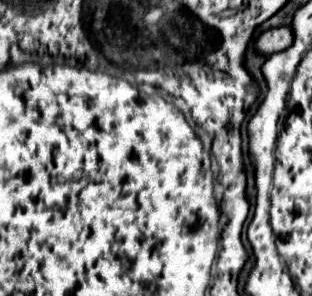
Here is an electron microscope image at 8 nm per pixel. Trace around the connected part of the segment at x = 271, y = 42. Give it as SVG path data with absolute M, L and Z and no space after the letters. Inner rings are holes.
M276 27L276 29L268 29L264 31L258 41L256 47L260 53L272 55L274 51L282 51L288 49L292 45L292 27Z

